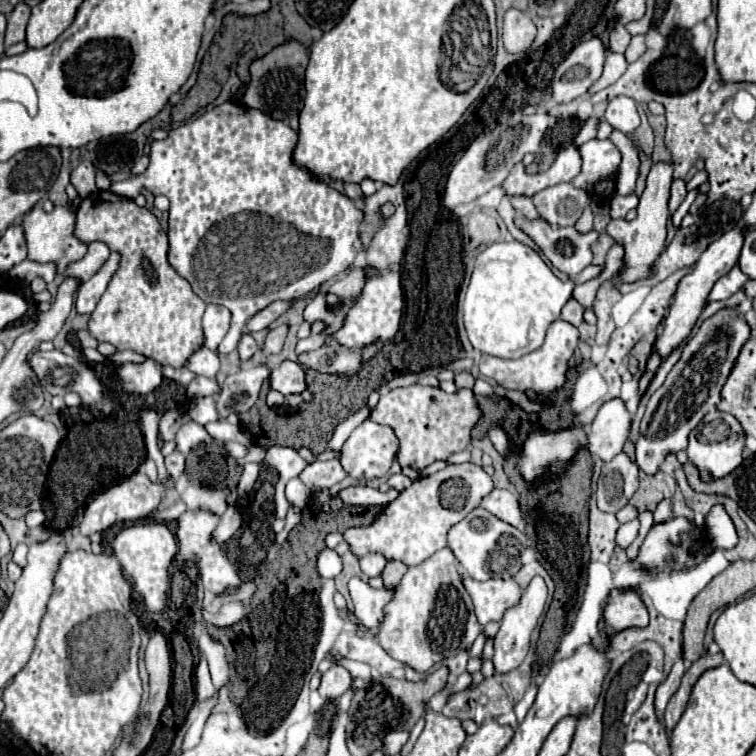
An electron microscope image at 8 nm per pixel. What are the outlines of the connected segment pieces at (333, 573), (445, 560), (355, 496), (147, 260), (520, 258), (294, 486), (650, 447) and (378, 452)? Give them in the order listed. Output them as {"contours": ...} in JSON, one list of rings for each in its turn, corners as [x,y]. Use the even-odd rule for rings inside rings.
{"contours":[[[[323,549],[317,557],[317,565],[315,571],[321,579],[335,579],[343,569],[341,557],[333,551],[333,549]]],[[[449,549],[433,553],[423,563],[409,567],[395,589],[395,597],[385,605],[385,619],[375,641],[397,661],[425,673],[445,657],[453,657],[463,649],[471,649],[481,625],[475,619],[473,603],[461,583],[455,557]]],[[[357,485],[341,491],[341,501],[345,507],[385,507],[389,505],[399,493],[395,489],[389,489],[387,493],[381,493],[379,489]]],[[[95,191],[87,195],[77,207],[77,223],[75,233],[81,243],[103,241],[111,251],[119,251],[121,265],[113,273],[97,309],[93,311],[93,319],[89,321],[89,331],[97,341],[113,343],[119,351],[133,349],[161,365],[183,367],[185,361],[203,345],[203,329],[201,315],[205,311],[205,303],[191,291],[189,283],[175,273],[175,269],[167,263],[167,235],[161,229],[157,217],[139,207],[133,199],[119,197],[111,191]]],[[[519,241],[493,243],[477,259],[463,303],[465,329],[475,349],[501,359],[519,359],[541,347],[547,327],[559,317],[561,307],[569,301],[573,287],[601,273],[603,267],[589,265],[579,279],[561,281],[545,261]]],[[[291,479],[285,487],[285,493],[287,493],[287,501],[293,503],[293,507],[297,509],[303,509],[311,497],[311,491],[301,483],[301,479]]],[[[725,307],[725,311],[717,311],[717,315],[705,319],[699,331],[685,343],[681,359],[647,403],[635,457],[635,463],[641,471],[659,471],[659,465],[669,453],[677,453],[687,447],[687,437],[693,427],[697,427],[709,407],[715,407],[721,401],[721,387],[725,385],[729,371],[733,371],[733,363],[737,363],[737,355],[749,341],[749,335],[749,325],[739,315],[737,307]]],[[[367,419],[343,443],[339,463],[347,471],[349,477],[353,477],[357,481],[367,481],[367,479],[387,475],[387,471],[391,469],[391,465],[395,461],[397,451],[399,451],[399,439],[397,439],[395,431],[391,427],[387,427],[387,425],[379,425],[379,423],[371,421],[371,419]]]]}

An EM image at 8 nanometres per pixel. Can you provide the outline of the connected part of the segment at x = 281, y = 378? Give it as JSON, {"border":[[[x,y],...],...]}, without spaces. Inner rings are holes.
{"border":[[[283,361],[279,367],[271,369],[269,383],[271,383],[271,389],[279,391],[281,395],[301,393],[307,389],[305,371],[299,367],[299,363],[293,363],[293,361]]]}

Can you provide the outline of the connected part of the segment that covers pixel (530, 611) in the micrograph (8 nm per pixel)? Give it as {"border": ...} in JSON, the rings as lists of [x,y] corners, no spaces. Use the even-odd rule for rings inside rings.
{"border":[[[533,577],[531,583],[525,587],[523,591],[523,597],[521,597],[521,603],[517,607],[511,607],[503,621],[501,621],[501,627],[495,635],[495,641],[493,641],[493,647],[495,647],[495,653],[493,653],[493,665],[495,665],[495,673],[509,673],[513,669],[517,669],[527,651],[529,651],[529,641],[531,641],[531,633],[543,613],[543,607],[545,607],[545,601],[547,601],[547,585],[541,577]]]}

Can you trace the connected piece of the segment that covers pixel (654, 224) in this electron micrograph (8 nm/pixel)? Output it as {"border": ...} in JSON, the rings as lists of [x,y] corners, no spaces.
{"border":[[[663,161],[655,163],[651,167],[651,173],[647,175],[647,185],[645,185],[645,191],[637,205],[637,217],[633,221],[611,219],[611,223],[607,225],[605,233],[609,233],[617,243],[621,243],[625,247],[625,267],[627,269],[621,273],[621,281],[631,283],[631,281],[645,279],[651,275],[651,265],[665,247],[665,235],[667,235],[665,227],[667,227],[667,219],[669,219],[667,201],[669,201],[671,183],[673,183],[673,165],[663,163]]]}

